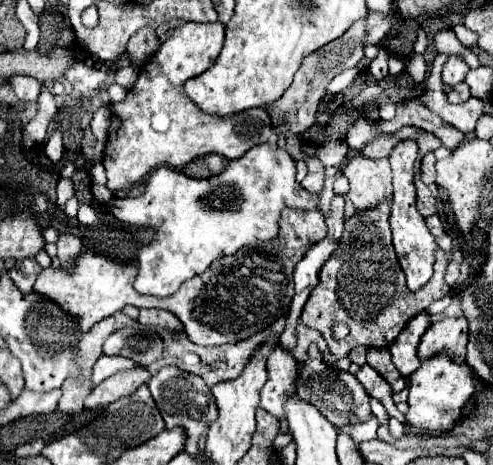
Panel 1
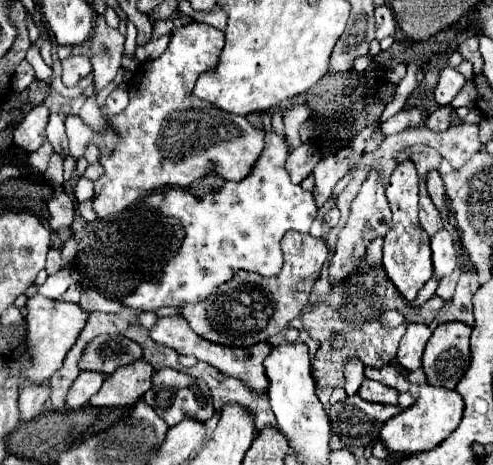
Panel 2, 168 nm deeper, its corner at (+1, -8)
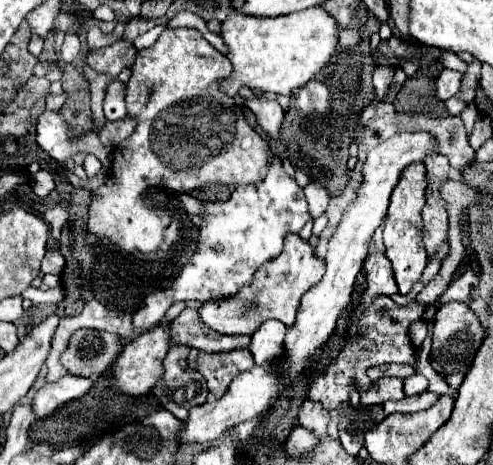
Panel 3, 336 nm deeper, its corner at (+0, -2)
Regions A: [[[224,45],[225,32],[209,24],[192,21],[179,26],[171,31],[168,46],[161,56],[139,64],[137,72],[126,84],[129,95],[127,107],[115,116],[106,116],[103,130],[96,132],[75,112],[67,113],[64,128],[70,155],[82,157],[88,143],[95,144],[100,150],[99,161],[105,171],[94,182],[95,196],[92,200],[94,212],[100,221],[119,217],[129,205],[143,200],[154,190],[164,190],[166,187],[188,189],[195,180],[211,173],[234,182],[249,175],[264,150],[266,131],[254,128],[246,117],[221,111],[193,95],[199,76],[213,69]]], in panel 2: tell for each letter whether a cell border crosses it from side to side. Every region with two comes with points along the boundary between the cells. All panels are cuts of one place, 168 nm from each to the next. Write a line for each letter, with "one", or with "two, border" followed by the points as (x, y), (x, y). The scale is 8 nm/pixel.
A: one

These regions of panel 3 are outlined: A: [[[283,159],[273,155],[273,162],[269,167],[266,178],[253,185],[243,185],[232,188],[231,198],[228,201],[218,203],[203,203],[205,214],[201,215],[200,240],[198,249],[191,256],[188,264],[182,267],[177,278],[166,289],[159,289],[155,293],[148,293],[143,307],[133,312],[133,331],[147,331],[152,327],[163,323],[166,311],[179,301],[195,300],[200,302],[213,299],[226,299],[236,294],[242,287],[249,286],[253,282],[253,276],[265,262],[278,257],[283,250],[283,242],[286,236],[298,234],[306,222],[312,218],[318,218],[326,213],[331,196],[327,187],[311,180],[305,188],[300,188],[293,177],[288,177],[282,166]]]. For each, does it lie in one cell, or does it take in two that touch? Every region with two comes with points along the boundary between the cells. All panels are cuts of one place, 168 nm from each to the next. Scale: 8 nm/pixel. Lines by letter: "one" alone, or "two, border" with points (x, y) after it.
A: two, border (303, 188), (303, 194), (307, 201), (307, 211), (311, 216)

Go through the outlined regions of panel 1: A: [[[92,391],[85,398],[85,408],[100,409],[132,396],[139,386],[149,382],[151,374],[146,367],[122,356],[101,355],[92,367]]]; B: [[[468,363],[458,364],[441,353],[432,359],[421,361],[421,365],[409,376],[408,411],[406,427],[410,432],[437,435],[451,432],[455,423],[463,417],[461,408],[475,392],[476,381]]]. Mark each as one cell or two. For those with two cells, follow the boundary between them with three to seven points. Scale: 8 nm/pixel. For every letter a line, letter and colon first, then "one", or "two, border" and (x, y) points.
A: two, border (137, 366), (116, 371), (93, 387)
B: one

